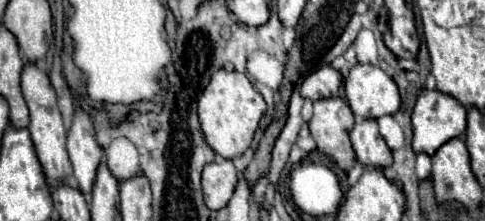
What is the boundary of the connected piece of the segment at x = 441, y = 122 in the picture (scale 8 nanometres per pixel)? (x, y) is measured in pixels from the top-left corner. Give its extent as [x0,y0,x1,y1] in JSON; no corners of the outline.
[413,91,467,155]

